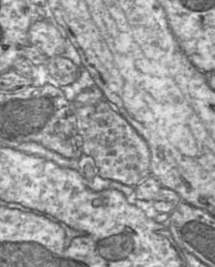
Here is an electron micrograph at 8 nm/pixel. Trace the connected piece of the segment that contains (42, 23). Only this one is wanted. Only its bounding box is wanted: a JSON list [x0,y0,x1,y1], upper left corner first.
[28,18,67,58]

